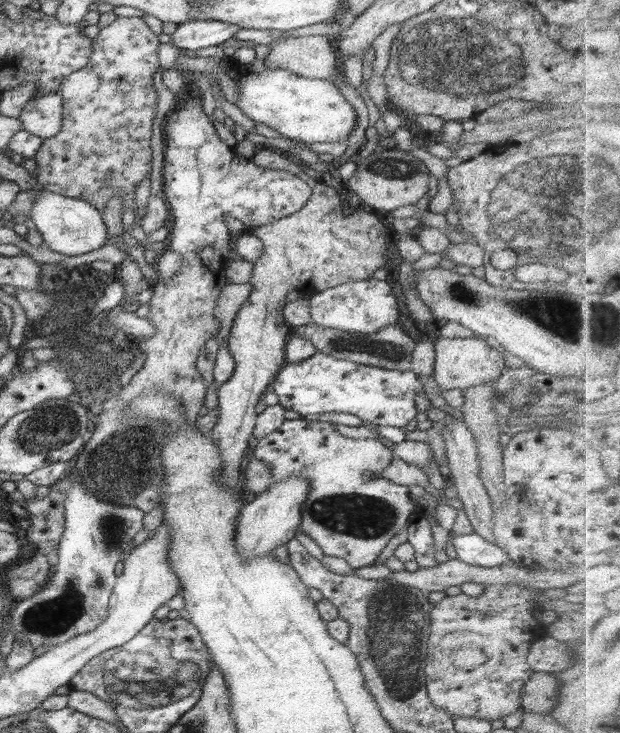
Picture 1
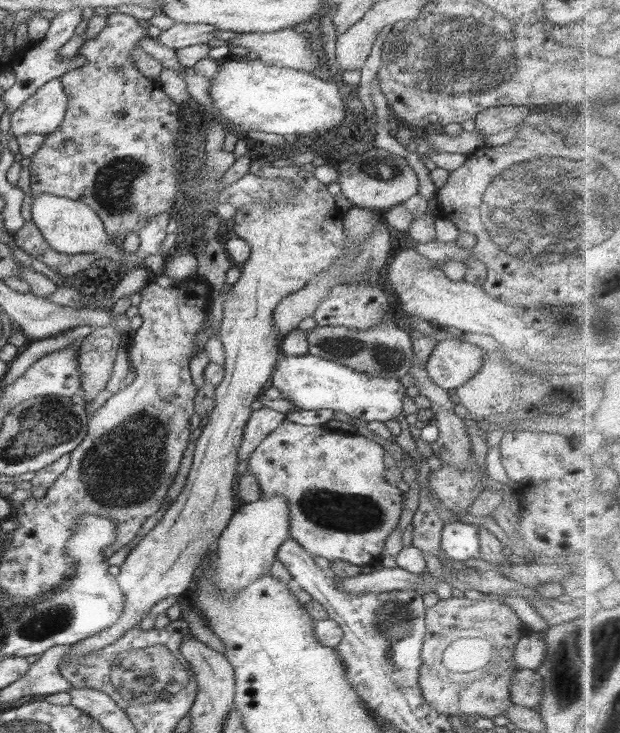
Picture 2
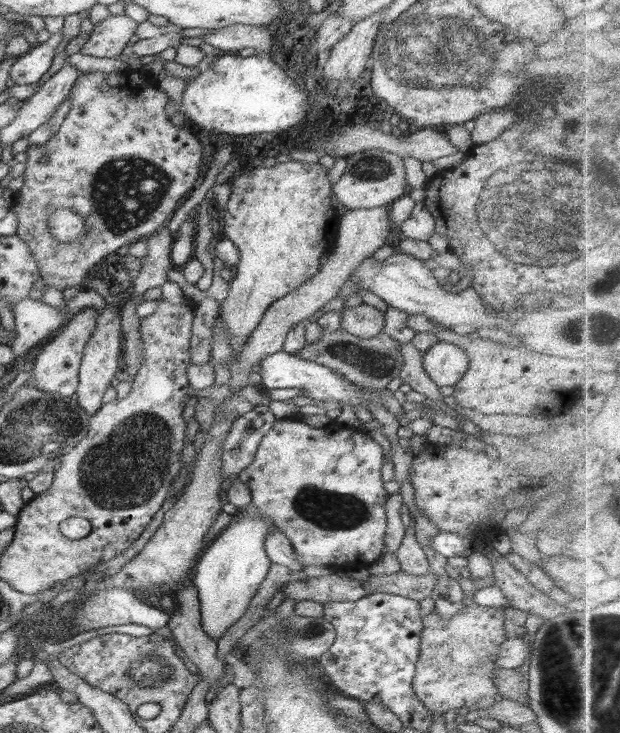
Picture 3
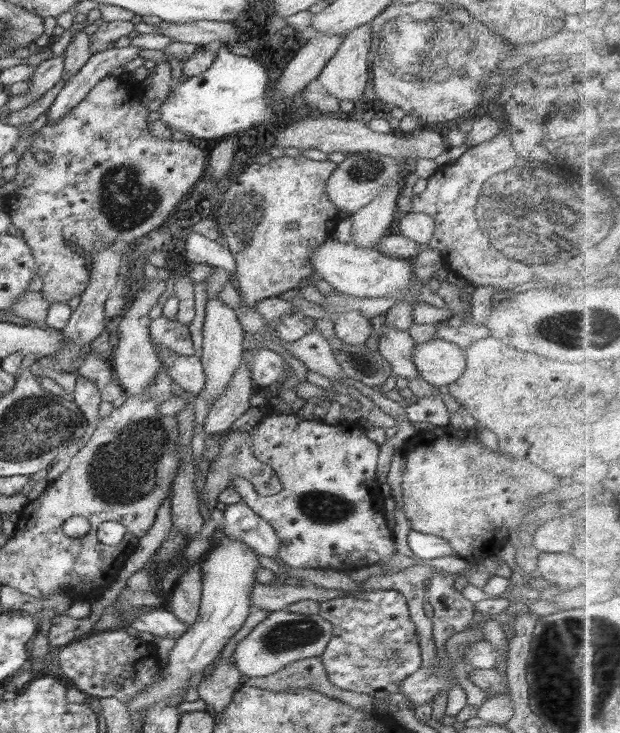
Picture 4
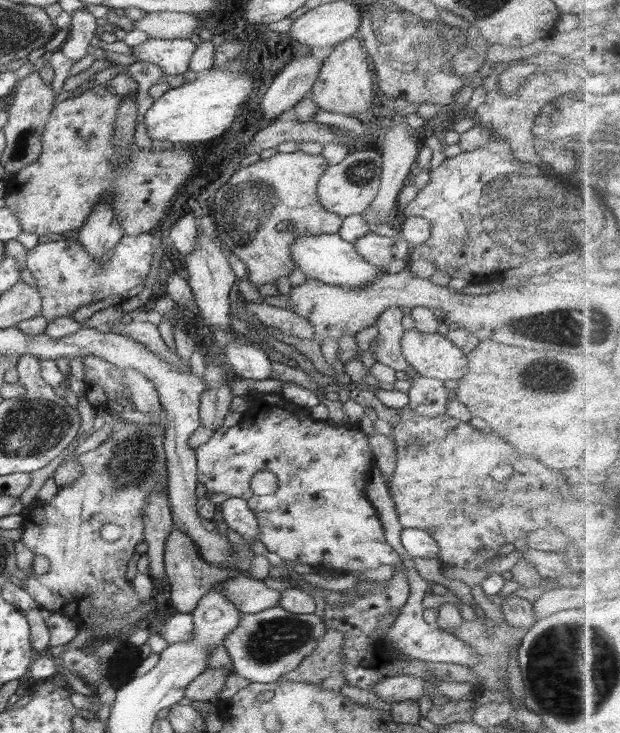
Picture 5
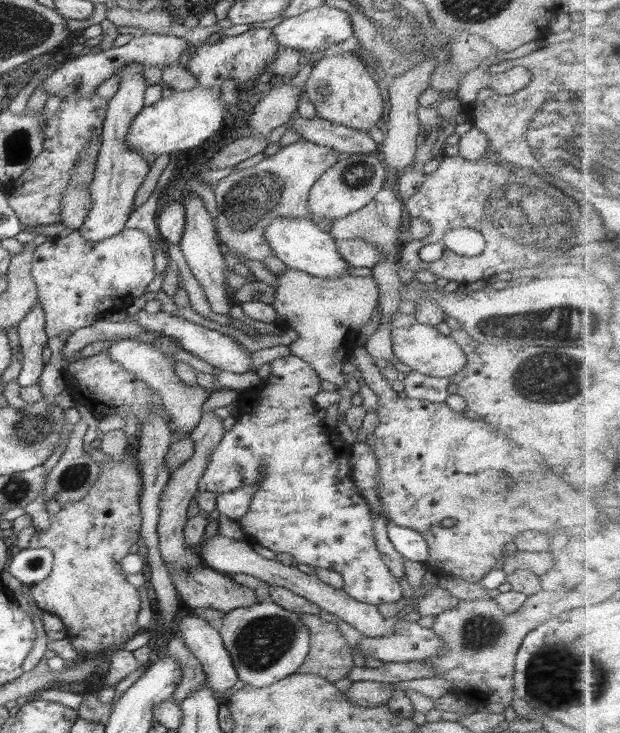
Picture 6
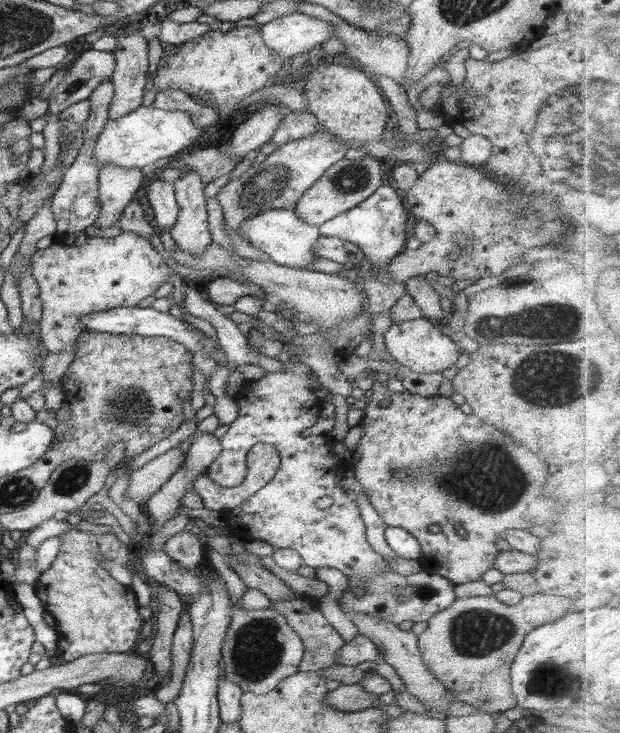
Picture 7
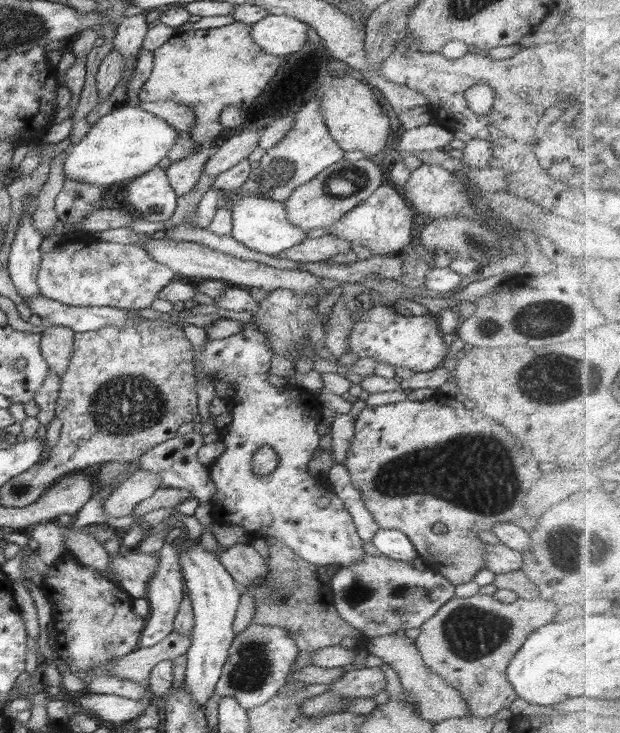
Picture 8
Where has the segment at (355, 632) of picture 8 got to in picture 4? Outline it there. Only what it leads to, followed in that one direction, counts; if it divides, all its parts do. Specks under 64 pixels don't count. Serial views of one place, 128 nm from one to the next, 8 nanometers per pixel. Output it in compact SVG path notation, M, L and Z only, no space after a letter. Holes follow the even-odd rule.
M320 657L305 658L286 666L274 675L250 678L242 676L240 685L254 686L272 692L286 691L293 688L307 688L320 694L334 697L354 708L376 715L379 712L374 709L373 699L369 695L357 695L355 692L342 690L339 686L330 682L326 667Z

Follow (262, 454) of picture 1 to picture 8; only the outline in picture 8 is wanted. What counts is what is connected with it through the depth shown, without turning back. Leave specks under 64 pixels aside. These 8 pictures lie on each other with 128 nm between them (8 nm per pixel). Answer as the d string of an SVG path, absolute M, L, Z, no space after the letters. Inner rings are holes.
M253 321L243 322L243 325L242 332L225 339L206 339L199 351L194 350L195 370L209 372L207 378L214 382L215 388L218 382L233 384L234 398L227 404L227 409L240 406L240 418L232 418L232 422L228 424L228 434L220 438L225 446L224 453L208 466L215 486L212 498L213 522L218 525L238 524L253 538L273 537L288 549L292 549L300 558L318 566L338 568L350 566L366 555L364 542L357 533L352 515L346 510L342 500L333 496L325 477L310 475L306 471L308 462L319 449L321 437L317 434L317 426L321 423L322 405L316 400L314 393L307 389L289 384L278 388L266 380L273 352L266 336L257 329ZM262 446L274 449L278 455L278 466L268 476L256 476L252 472L252 457ZM322 496L328 496L330 500L329 506L323 509L319 508L317 503Z

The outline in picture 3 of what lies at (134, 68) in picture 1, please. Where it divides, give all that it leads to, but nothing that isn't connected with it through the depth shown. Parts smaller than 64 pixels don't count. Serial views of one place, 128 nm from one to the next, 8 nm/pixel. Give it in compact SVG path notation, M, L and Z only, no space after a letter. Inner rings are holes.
M109 15L94 25L80 52L96 58L118 58L130 38L136 34L138 23L127 15ZM93 72L78 76L78 80L72 85L70 98L72 106L70 112L66 115L64 122L58 129L58 132L49 138L43 145L28 147L27 159L25 160L26 169L21 177L24 185L19 189L20 198L18 204L14 206L17 216L17 231L15 232L24 243L28 244L31 253L36 259L39 266L39 273L48 286L63 291L65 288L80 288L81 282L87 277L87 273L92 270L107 254L123 251L128 245L136 240L154 233L156 228L163 223L168 222L172 218L172 214L176 211L179 204L188 197L188 192L193 188L195 183L200 179L202 174L206 174L200 166L202 166L202 144L200 140L196 140L196 136L190 133L188 128L181 123L179 119L167 119L164 108L168 104L168 95L158 88L157 90L146 90L140 85L140 76L137 72L126 72L117 74L104 74ZM48 154L48 159L42 161L42 155ZM68 208L79 214L85 222L85 231L83 236L78 237L75 241L69 243L60 242L50 230L49 214L56 209Z

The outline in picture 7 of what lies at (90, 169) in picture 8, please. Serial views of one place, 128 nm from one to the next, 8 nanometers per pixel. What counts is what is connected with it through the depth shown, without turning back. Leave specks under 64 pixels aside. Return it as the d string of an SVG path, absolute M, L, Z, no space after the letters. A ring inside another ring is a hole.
M139 106L136 110L117 119L108 119L102 132L95 140L95 164L100 168L105 164L115 164L124 168L144 168L162 158L196 145L206 128L196 127L186 111L164 111L156 107Z

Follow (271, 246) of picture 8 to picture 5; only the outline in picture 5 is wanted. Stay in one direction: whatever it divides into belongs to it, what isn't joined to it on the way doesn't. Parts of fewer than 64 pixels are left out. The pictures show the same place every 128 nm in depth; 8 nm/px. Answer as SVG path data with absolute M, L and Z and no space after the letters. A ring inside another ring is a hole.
M336 234L300 235L290 245L291 257L308 279L326 284L355 289L372 282L378 275L386 273L382 266L368 264L355 251L354 245Z

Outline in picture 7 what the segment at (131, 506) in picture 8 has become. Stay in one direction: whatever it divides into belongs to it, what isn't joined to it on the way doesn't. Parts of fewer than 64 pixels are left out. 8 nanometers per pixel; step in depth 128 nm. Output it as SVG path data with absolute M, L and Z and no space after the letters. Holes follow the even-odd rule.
M176 448L168 450L130 474L130 482L125 495L143 507L168 479L176 475L184 462L183 450Z

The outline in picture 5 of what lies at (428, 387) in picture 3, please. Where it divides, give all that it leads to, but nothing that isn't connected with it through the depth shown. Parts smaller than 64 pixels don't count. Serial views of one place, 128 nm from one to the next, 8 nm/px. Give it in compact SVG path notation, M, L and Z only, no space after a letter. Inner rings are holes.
M399 306L388 307L378 316L375 324L379 330L378 336L381 338L376 350L376 360L396 371L406 371L409 366L400 346L401 336L407 330L402 325L403 315Z

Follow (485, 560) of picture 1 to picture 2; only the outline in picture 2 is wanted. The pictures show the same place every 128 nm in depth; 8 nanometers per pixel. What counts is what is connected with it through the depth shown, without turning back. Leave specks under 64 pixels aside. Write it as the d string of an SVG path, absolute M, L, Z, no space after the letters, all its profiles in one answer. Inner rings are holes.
M451 522L444 525L441 532L441 548L449 561L481 558L479 525Z

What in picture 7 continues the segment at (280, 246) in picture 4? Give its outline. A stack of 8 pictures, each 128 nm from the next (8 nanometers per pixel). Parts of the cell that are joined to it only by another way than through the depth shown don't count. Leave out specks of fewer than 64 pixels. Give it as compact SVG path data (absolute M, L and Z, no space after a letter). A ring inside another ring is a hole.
M316 131L314 134L279 145L260 165L253 164L252 172L230 180L217 192L215 198L222 206L226 226L239 234L241 222L251 214L276 208L295 211L302 194L327 168L342 160L348 149L344 143L335 141L328 131Z

